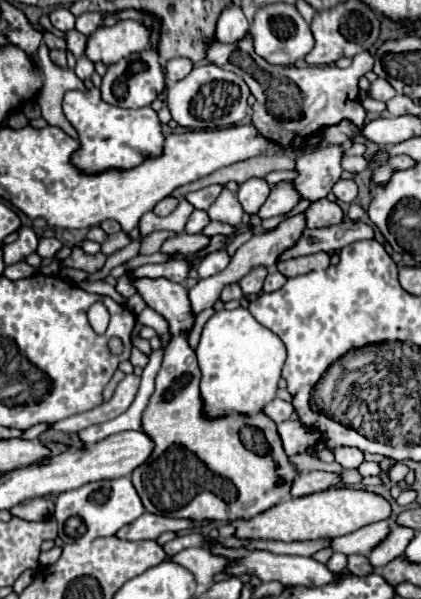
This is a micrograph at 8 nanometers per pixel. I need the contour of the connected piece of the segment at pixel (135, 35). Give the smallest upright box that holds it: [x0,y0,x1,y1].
[84,21,148,67]

